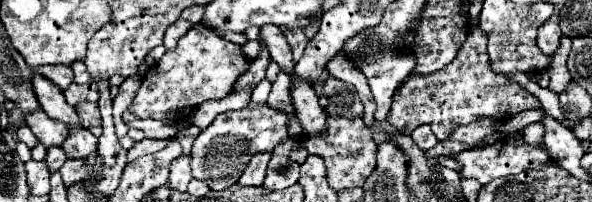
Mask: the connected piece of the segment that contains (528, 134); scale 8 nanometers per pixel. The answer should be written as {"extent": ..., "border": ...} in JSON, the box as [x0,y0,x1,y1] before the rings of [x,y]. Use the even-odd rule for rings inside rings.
{"extent":[521,122,547,150],"border":[[[533,122],[533,124],[525,126],[525,128],[521,130],[521,136],[523,136],[525,142],[547,150],[547,146],[543,146],[543,124],[541,124],[541,122]]]}

